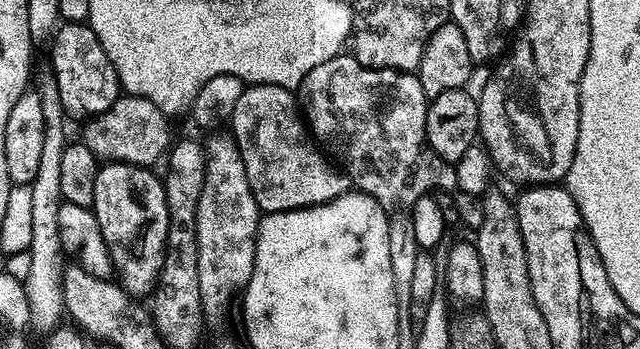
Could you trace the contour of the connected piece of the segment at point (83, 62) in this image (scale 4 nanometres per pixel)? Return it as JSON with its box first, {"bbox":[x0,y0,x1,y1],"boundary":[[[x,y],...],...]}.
{"bbox":[51,23,122,118],"boundary":[[[62,23],[52,37],[52,44],[53,72],[51,72],[51,79],[57,84],[59,98],[66,113],[70,117],[92,118],[108,110],[116,102],[122,86],[117,80],[115,66],[111,66],[111,58],[107,58],[99,38],[95,38],[88,23]]]}

